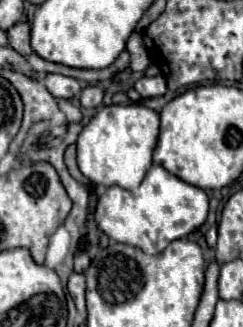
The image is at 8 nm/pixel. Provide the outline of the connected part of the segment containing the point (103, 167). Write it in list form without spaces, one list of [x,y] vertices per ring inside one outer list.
[[[102,106],[82,128],[76,140],[76,162],[80,172],[96,186],[120,186],[136,190],[152,166],[152,150],[158,140],[158,112],[146,106]]]

